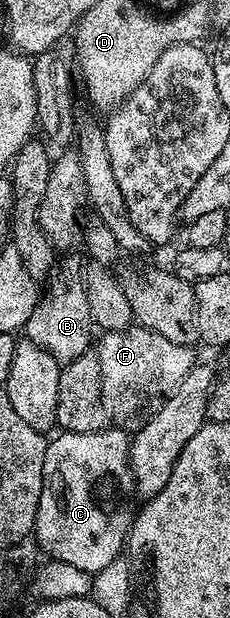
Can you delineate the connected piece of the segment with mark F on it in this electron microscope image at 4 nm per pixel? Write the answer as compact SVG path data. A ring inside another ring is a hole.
M132 325L123 331L103 332L99 336L95 353L102 365L104 408L108 410L111 422L124 429L135 428L151 419L158 409L162 409L162 405L174 393L174 389L178 389L178 385L182 385L182 377L186 377L186 373L190 373L190 369L194 366L192 347L174 345L174 341L166 341L166 337L162 337L162 333L154 333L139 325Z

